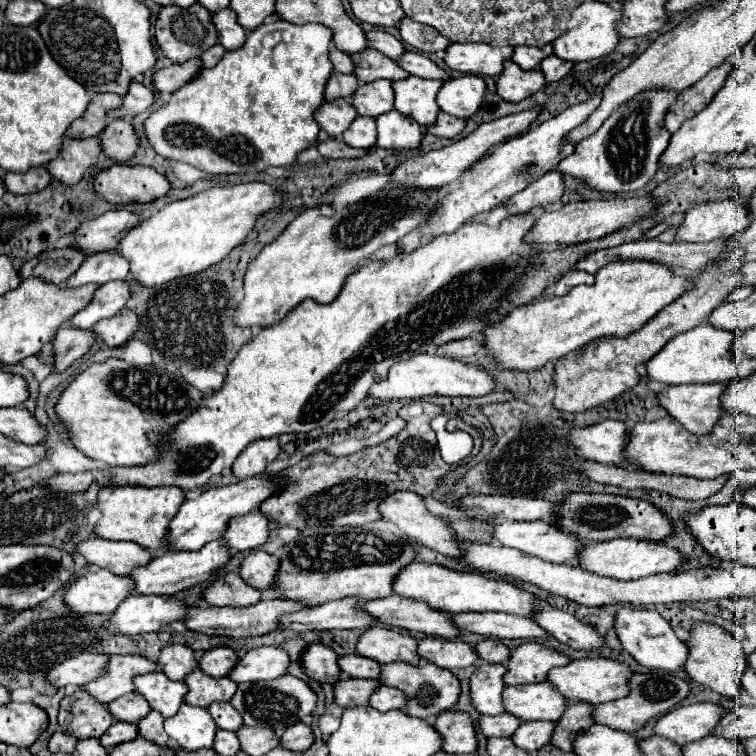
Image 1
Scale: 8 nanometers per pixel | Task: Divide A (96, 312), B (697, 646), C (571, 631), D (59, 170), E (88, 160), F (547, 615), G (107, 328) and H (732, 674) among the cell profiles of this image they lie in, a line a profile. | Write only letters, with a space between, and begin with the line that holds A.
A
B H
C F
D E
G

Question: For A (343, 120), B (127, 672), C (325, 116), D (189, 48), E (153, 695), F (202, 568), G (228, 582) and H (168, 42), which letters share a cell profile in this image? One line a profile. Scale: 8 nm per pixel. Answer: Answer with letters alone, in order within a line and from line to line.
A C
B
D H
E
F
G

